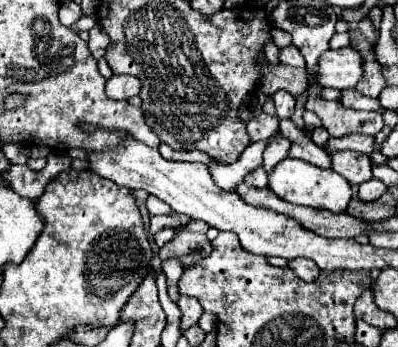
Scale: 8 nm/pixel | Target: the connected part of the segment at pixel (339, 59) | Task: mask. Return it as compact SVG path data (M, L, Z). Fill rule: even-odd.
M354 47L344 49L328 49L318 61L318 83L322 87L334 89L354 89L364 75L364 59Z

